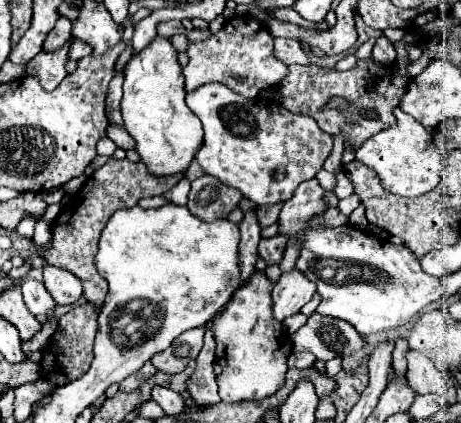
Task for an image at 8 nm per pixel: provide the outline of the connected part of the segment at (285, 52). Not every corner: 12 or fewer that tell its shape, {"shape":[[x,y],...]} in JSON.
{"shape":[[275,38],[275,56],[291,64],[311,64],[297,40]]}

